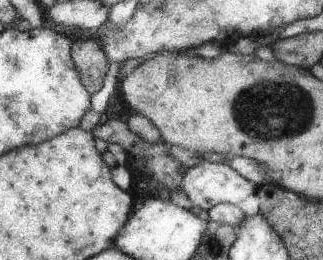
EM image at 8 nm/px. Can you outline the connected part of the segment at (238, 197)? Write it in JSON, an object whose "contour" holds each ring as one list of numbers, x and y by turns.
{"contour":[[201,161,187,168,182,188,194,206,208,211,217,203,239,204,254,194,257,186,227,163]]}

